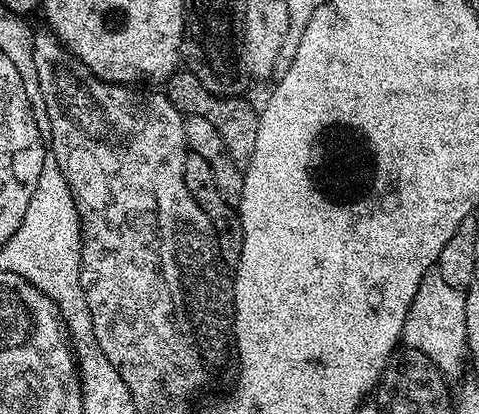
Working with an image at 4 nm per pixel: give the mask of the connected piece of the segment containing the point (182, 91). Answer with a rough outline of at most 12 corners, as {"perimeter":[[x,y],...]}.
{"perimeter":[[175,70],[164,94],[181,115],[220,133],[243,169],[256,153],[259,108],[213,95],[191,71]]}

